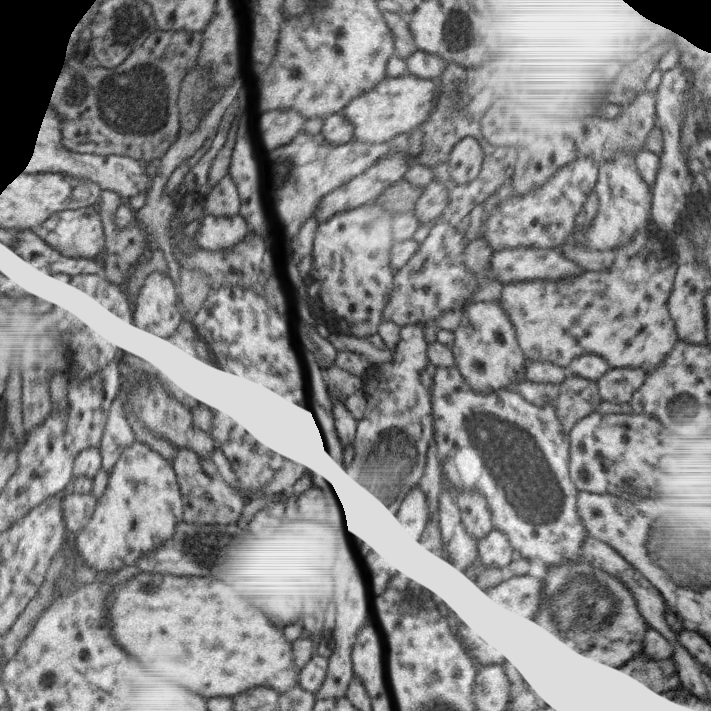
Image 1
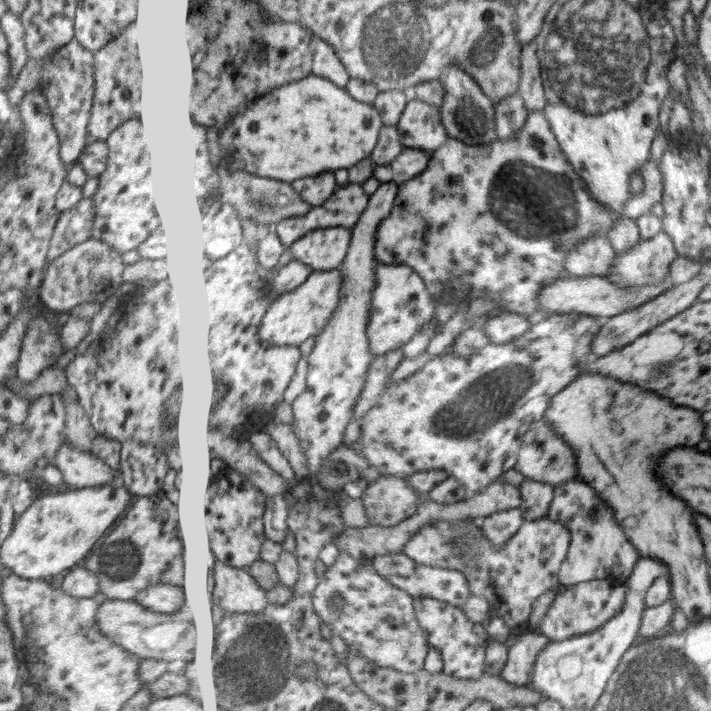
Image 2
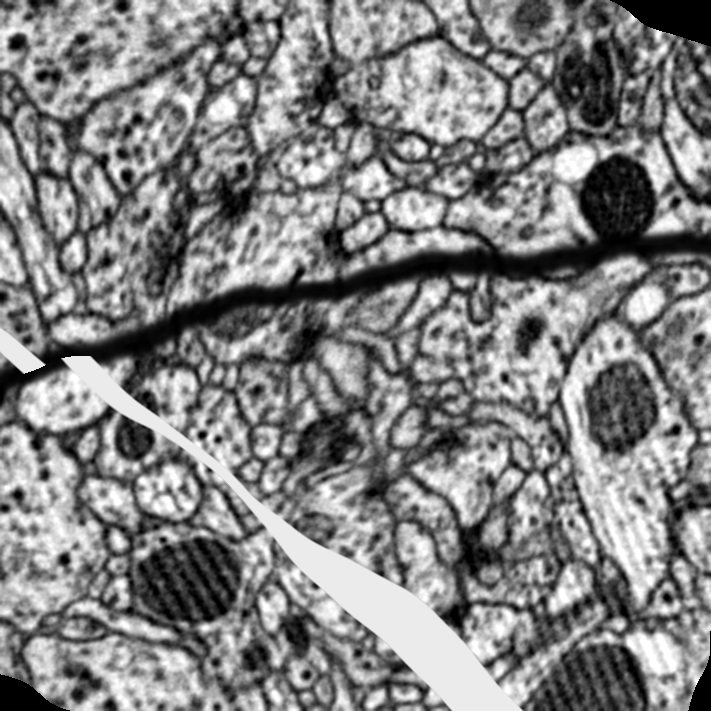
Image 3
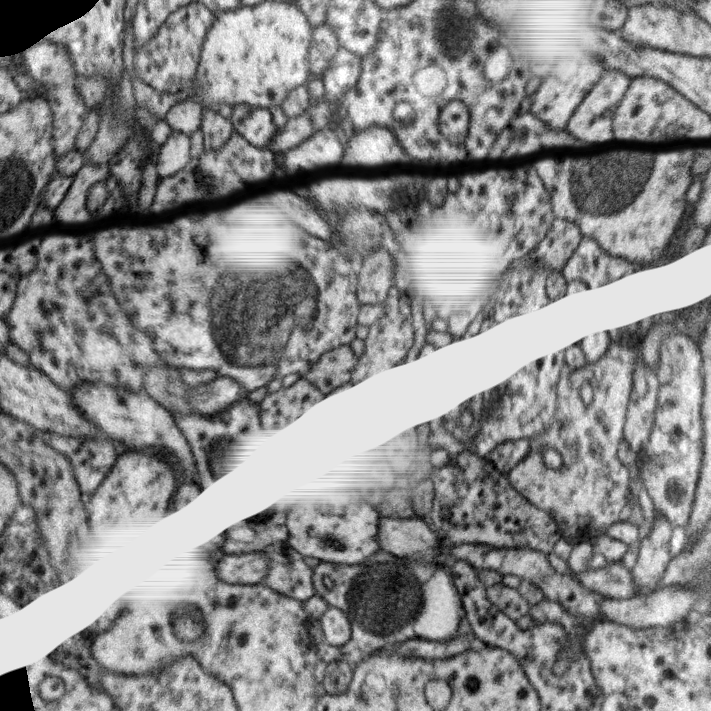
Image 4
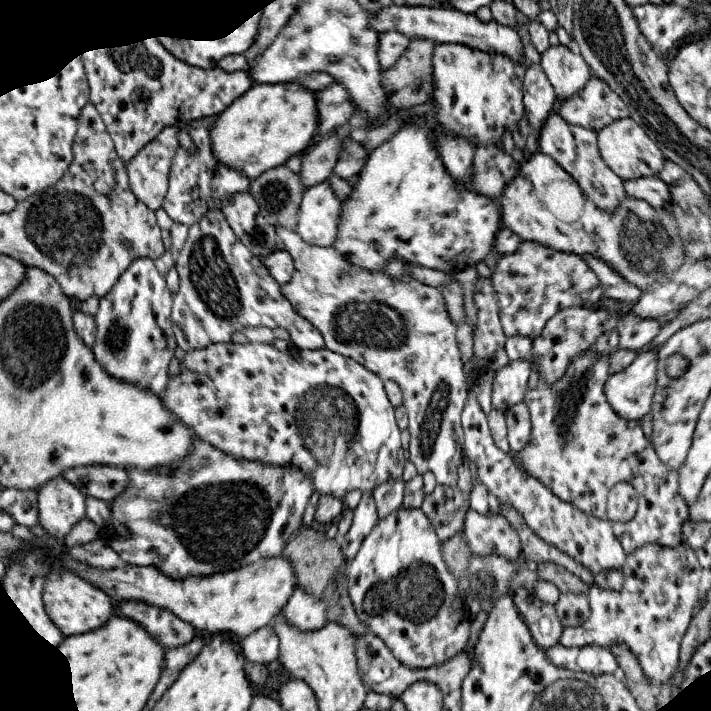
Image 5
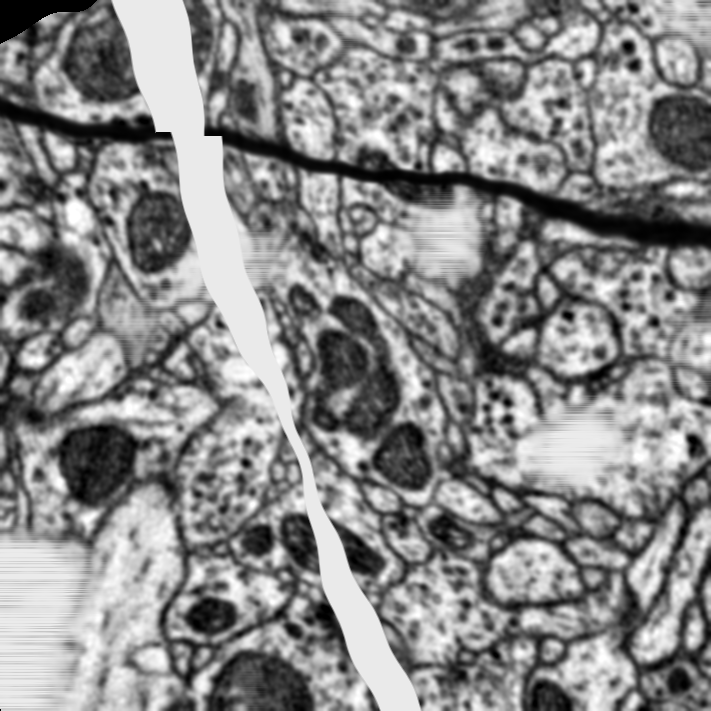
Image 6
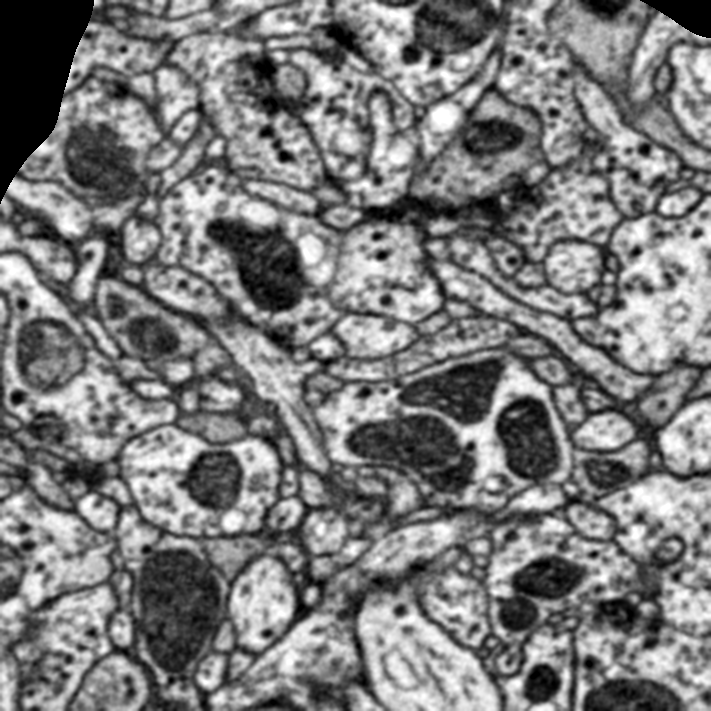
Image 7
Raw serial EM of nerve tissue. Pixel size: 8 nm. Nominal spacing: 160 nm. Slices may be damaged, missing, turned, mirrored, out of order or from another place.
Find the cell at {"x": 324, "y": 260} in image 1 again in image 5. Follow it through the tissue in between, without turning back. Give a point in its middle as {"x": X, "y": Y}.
{"x": 366, "y": 516}

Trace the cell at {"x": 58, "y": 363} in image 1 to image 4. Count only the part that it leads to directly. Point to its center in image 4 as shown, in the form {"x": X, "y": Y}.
{"x": 2, "y": 289}

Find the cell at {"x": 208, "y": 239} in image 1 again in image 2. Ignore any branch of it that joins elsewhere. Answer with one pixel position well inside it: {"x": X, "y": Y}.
{"x": 79, "y": 469}

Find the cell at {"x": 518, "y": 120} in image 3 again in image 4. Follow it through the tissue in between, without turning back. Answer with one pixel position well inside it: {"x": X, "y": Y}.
{"x": 324, "y": 46}

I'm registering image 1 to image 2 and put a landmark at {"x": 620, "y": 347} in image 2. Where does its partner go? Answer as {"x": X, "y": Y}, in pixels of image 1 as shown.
{"x": 625, "y": 556}

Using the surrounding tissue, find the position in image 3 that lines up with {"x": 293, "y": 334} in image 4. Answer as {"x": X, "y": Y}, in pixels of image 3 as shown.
{"x": 248, "y": 330}

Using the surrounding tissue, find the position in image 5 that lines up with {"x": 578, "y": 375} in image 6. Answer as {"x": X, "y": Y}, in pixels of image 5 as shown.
{"x": 511, "y": 179}

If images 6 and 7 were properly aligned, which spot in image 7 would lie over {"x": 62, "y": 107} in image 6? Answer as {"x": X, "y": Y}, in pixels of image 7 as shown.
{"x": 50, "y": 432}

